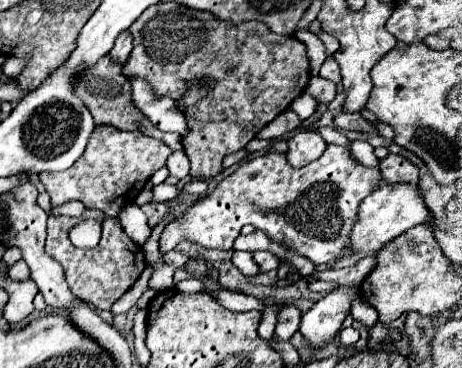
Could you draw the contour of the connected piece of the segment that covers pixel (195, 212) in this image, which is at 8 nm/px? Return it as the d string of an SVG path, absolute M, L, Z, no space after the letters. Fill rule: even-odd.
M334 144L304 168L292 168L284 154L264 154L248 160L222 180L210 196L188 208L180 222L168 224L158 238L158 250L162 256L180 240L190 240L204 248L230 250L242 226L252 224L272 242L294 250L316 266L332 264L346 254L358 206L378 182L378 170L354 162L344 148Z

